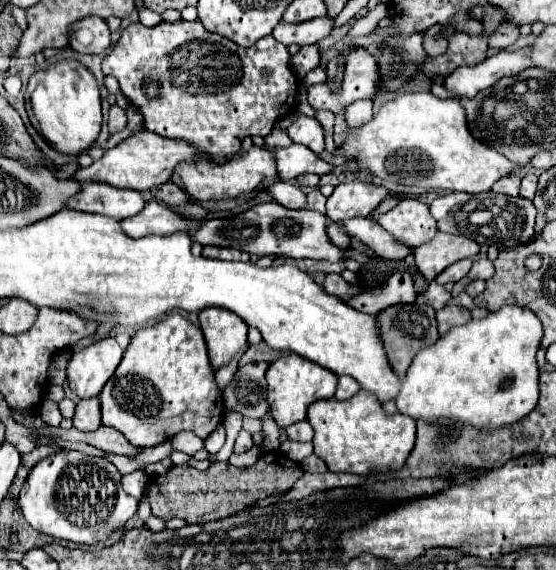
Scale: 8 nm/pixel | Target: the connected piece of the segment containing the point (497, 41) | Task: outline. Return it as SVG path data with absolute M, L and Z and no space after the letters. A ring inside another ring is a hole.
M501 23L497 27L495 33L489 35L489 47L493 49L505 49L509 45L513 45L519 39L519 29L509 25L509 23Z

